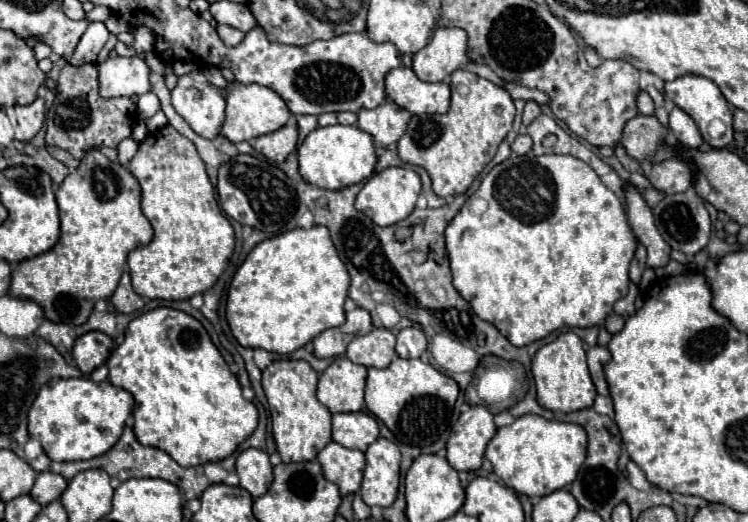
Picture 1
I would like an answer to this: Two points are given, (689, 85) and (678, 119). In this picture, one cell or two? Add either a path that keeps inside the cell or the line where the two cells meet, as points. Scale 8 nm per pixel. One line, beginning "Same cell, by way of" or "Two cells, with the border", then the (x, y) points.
Two cells, with the border (676, 106), (683, 109), (687, 115), (690, 115), (695, 120), (705, 145)

